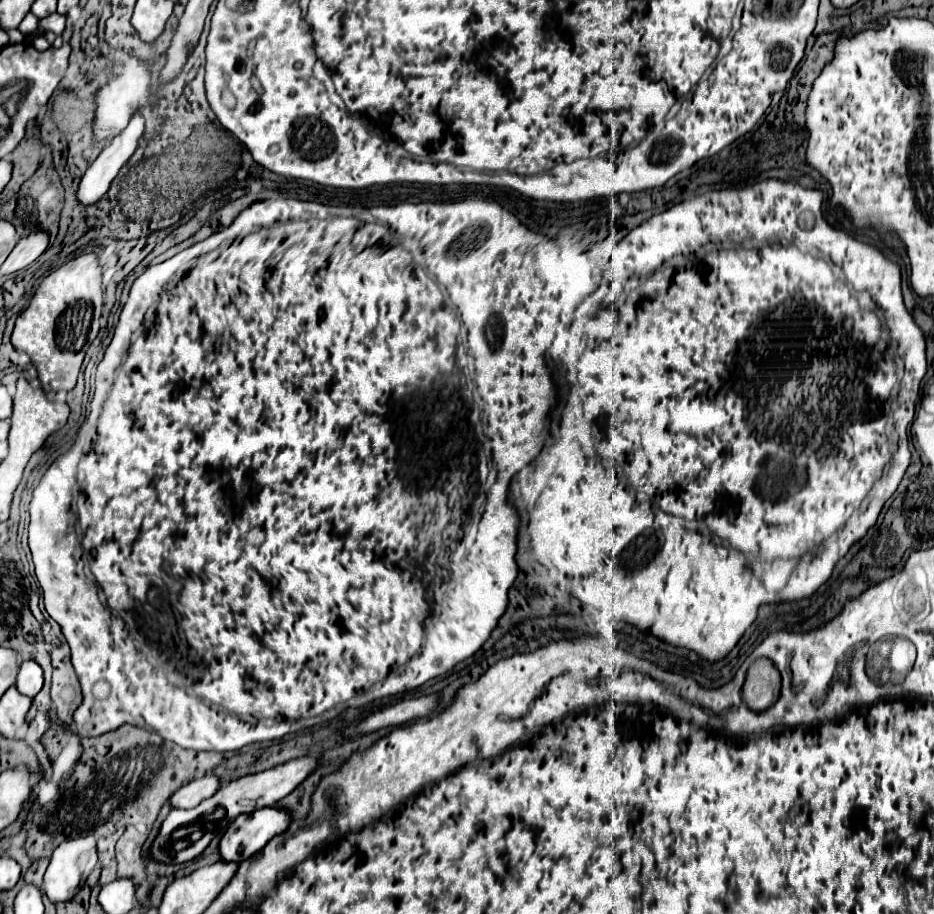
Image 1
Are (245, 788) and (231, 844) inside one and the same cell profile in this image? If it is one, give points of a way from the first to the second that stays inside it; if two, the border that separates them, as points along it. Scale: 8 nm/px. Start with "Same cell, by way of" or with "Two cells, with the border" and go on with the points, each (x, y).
Two cells, with the border (225, 831), (238, 815), (251, 813), (264, 807), (277, 806)

